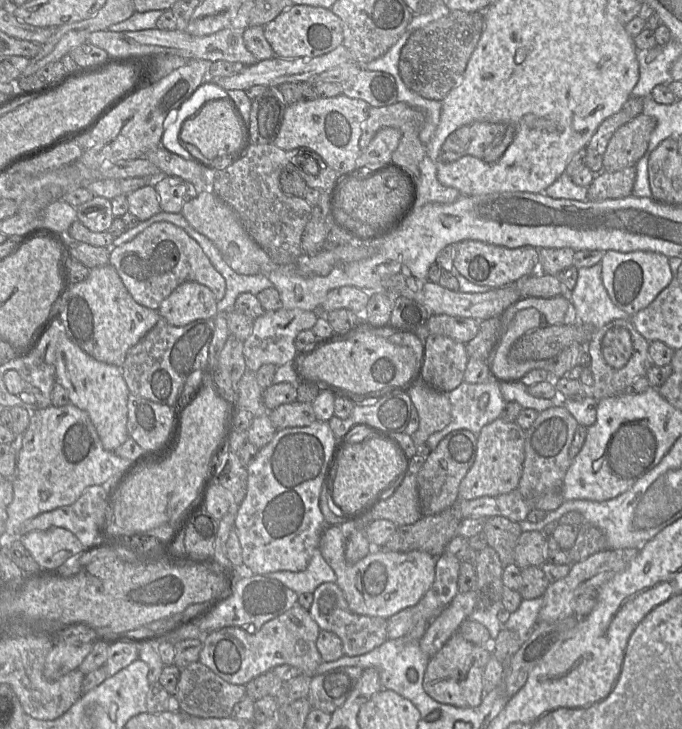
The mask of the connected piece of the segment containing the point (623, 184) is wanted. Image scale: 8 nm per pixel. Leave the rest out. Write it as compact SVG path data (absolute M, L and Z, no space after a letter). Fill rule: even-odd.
M635 166L616 172L602 171L594 176L588 189L588 200L603 201L626 198L632 195L636 180Z

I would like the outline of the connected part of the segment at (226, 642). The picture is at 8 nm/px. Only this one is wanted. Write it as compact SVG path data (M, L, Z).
M296 603L260 628L224 627L207 634L202 641L198 661L224 681L235 685L246 685L257 676L283 664L299 669L302 675L313 677L317 667L325 662L316 647L319 632L320 628L309 611Z

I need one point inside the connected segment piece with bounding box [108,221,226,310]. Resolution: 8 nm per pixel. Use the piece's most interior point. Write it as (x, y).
(151, 265)

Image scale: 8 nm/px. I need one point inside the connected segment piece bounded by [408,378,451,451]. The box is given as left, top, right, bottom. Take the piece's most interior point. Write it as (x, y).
(434, 409)

